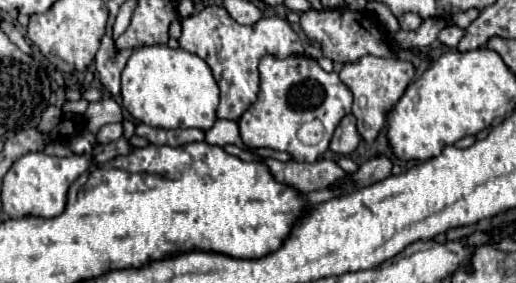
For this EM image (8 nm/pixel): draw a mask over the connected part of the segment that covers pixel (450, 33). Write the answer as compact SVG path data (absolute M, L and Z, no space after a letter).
M449 25L449 27L445 27L441 33L439 33L439 41L443 43L443 45L447 45L447 47L457 47L457 43L461 41L461 37L463 37L463 29L459 29L459 27L455 27L455 25Z

